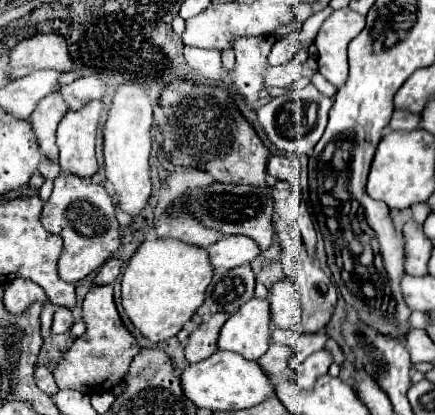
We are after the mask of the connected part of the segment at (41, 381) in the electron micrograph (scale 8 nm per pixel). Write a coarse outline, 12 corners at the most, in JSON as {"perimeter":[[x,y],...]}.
{"perimeter":[[36,366],[36,386],[54,396],[58,384],[46,366]]}

